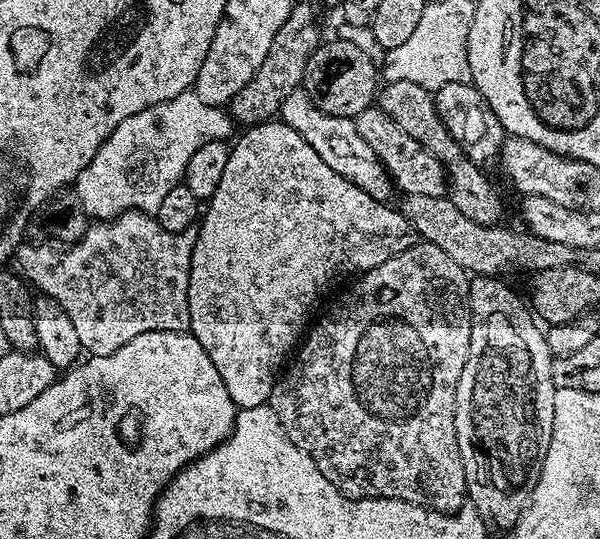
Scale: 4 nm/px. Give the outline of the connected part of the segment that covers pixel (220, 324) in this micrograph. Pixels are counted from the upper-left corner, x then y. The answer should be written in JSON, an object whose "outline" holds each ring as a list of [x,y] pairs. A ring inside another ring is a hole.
{"outline":[[[280,119],[245,128],[243,132],[235,138],[226,169],[198,221],[199,233],[188,272],[188,327],[202,343],[202,351],[210,355],[210,363],[218,367],[218,375],[222,375],[222,383],[237,410],[256,411],[267,402],[290,354],[309,326],[312,308],[323,299],[324,292],[339,277],[369,273],[380,262],[406,251],[414,237],[403,212],[395,213],[389,204],[376,201],[345,179],[332,181],[343,192],[332,193],[332,197],[320,201],[328,209],[324,221],[308,217],[304,205],[296,201],[296,161],[308,161],[310,144]],[[320,225],[328,225],[328,229],[320,233]]]}

